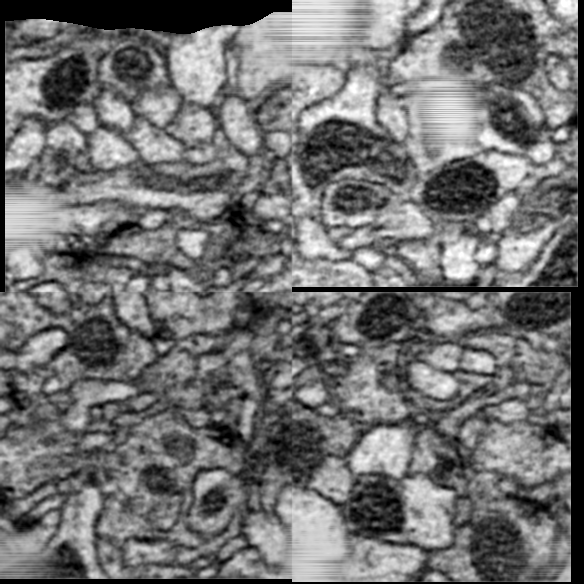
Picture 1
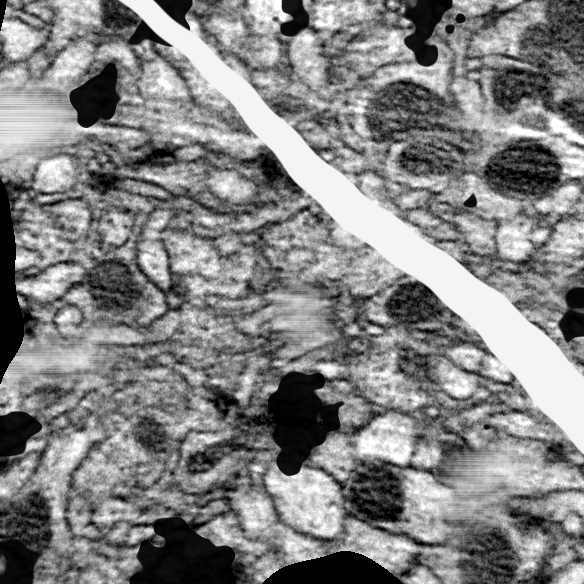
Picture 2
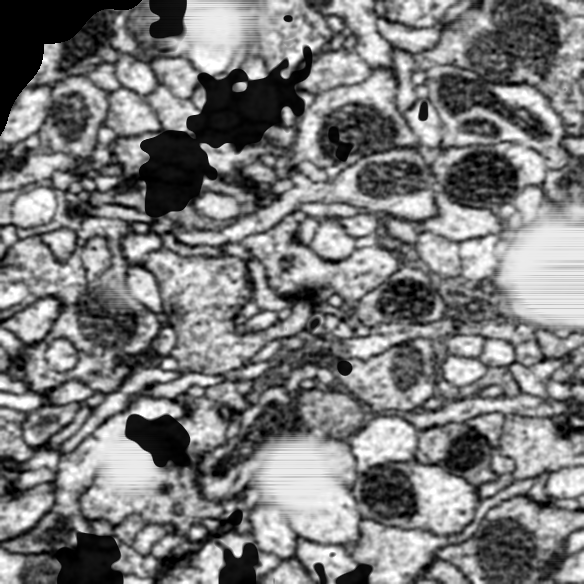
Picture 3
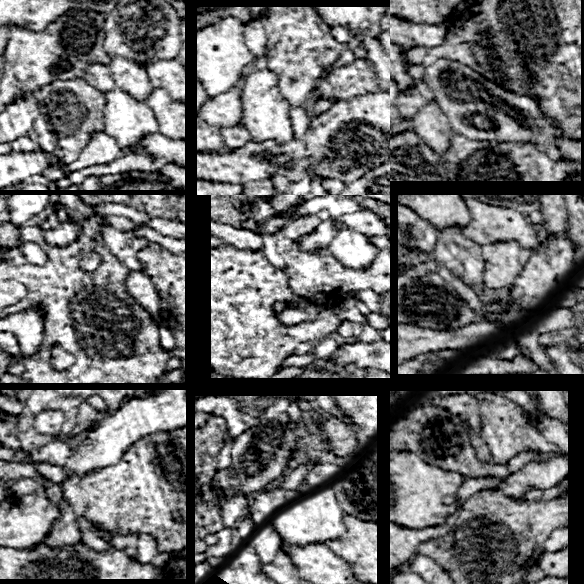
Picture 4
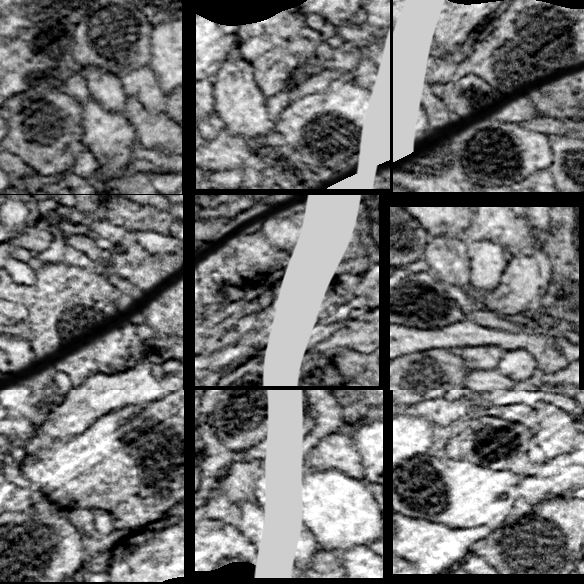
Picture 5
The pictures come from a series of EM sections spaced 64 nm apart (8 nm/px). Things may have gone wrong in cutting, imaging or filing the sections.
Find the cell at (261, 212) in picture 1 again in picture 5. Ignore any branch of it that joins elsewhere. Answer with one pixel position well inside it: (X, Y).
(231, 180)

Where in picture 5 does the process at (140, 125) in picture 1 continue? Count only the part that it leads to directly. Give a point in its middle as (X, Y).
(160, 133)

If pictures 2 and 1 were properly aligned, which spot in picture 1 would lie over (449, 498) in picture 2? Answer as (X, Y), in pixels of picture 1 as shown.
(452, 500)

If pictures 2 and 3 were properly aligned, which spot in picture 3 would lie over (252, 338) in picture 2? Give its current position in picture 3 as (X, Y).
(248, 347)

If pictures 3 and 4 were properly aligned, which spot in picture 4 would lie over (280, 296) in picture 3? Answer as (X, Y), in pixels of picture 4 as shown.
(304, 296)

